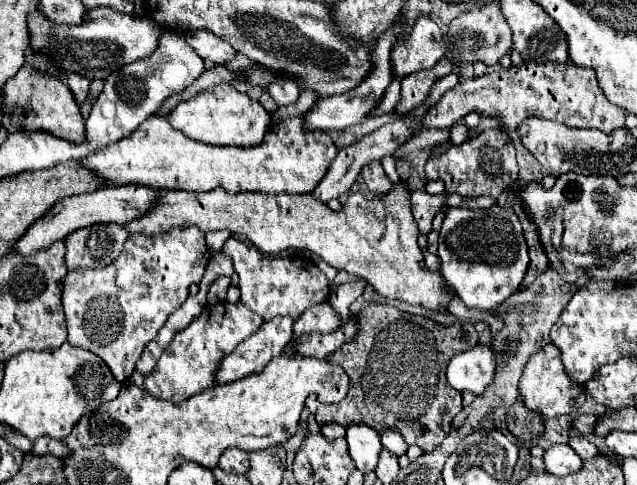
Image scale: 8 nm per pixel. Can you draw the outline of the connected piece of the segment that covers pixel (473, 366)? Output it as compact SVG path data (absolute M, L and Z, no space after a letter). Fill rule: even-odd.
M476 345L466 353L454 355L446 375L456 391L470 391L478 395L494 379L494 369L496 369L494 351L490 347Z

